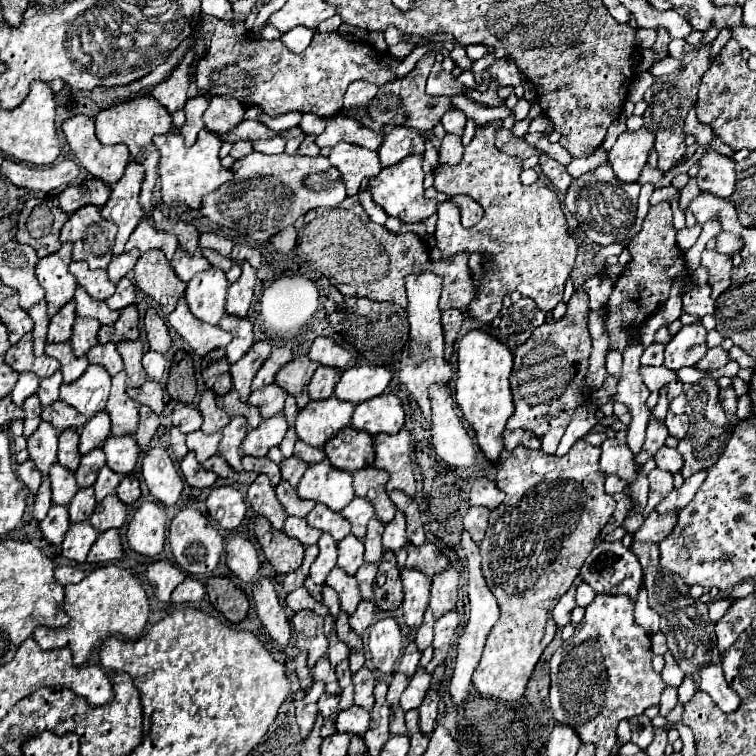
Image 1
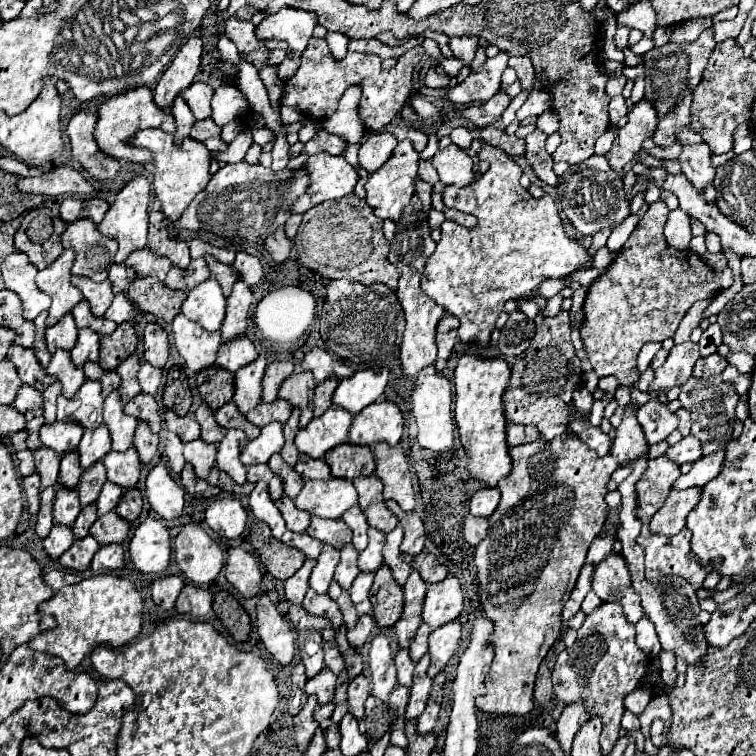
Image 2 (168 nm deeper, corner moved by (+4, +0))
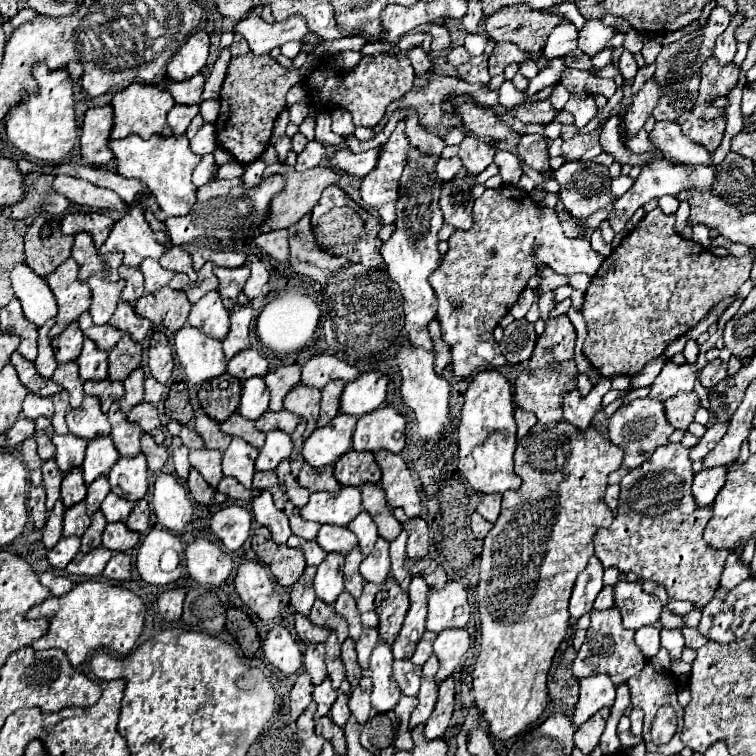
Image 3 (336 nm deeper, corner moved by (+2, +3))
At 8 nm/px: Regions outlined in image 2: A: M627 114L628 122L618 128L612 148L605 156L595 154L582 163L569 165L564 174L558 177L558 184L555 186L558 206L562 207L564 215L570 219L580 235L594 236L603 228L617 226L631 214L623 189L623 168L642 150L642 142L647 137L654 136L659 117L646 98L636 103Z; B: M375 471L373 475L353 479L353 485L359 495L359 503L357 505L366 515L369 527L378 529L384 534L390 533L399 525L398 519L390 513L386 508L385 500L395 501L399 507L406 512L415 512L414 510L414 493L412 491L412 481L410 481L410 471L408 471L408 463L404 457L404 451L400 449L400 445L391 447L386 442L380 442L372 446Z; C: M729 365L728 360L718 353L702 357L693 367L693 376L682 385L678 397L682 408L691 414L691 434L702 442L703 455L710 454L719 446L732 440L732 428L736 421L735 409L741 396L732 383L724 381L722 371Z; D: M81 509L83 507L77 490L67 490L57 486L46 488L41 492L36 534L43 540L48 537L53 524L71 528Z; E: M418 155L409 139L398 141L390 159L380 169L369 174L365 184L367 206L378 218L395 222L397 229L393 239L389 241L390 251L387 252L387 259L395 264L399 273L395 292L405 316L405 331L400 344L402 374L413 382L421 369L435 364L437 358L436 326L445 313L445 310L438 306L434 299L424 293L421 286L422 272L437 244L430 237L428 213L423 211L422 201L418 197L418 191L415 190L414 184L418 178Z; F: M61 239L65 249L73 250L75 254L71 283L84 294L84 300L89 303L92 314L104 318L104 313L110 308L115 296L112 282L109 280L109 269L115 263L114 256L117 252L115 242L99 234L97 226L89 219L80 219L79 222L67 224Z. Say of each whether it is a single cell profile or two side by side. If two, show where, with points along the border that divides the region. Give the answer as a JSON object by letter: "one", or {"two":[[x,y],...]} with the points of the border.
{"A":{"two":[[605,155],[609,166],[622,176]]},"B":{"two":[[373,475],[381,482],[382,496],[385,499]]},"C":{"two":[[720,374],[700,377],[692,376]]},"D":{"two":[[58,487],[53,500],[53,523]]},"E":{"two":[[414,189],[410,200],[401,212],[400,218],[395,222]]},"F":{"two":[[73,276],[84,275],[98,282],[108,280]]}}

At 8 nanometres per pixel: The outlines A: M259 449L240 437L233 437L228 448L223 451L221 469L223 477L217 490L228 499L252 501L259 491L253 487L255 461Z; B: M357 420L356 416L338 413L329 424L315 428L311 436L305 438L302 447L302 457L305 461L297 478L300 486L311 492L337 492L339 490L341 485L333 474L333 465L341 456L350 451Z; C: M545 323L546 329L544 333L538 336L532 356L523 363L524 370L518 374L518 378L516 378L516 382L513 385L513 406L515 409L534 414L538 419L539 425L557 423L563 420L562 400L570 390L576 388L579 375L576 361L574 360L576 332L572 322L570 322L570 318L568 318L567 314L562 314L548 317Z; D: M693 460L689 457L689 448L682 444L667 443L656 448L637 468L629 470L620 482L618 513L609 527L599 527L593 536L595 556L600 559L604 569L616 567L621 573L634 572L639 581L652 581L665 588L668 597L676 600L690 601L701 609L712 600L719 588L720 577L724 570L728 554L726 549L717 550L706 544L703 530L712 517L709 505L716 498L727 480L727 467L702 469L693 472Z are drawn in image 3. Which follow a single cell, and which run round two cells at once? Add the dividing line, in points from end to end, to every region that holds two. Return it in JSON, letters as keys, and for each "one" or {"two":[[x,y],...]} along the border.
{"A":{"two":[[223,476],[235,477],[246,488],[253,487]]},"B":{"two":[[304,461],[307,461],[314,467],[332,465]]},"C":"one","D":{"two":[[695,473],[690,482],[690,490],[694,502],[700,508],[708,507]]}}

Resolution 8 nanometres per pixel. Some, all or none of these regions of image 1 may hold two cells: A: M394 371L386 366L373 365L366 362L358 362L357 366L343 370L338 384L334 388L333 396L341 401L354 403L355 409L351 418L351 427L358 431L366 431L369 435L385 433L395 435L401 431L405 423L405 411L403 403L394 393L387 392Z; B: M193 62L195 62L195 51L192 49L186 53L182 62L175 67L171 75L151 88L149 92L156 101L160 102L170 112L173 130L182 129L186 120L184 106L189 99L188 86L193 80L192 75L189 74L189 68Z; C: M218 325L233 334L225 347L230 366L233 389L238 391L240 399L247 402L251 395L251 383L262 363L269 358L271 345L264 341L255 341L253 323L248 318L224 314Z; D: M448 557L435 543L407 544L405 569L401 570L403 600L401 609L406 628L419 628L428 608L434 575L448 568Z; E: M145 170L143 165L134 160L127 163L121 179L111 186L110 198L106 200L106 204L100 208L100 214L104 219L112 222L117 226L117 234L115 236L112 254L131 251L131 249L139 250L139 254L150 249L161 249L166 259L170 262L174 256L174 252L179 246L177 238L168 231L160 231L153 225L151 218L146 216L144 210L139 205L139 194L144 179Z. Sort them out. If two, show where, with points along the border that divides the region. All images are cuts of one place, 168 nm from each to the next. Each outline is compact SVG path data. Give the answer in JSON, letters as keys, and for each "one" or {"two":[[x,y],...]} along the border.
{"A":{"two":[[385,391],[370,398],[355,405]]},"B":"one","C":{"two":[[255,341],[240,358],[231,364]]},"D":{"two":[[405,568],[421,570],[430,578]]},"E":{"two":[[147,216],[143,217],[129,234],[124,246],[125,251]]}}

